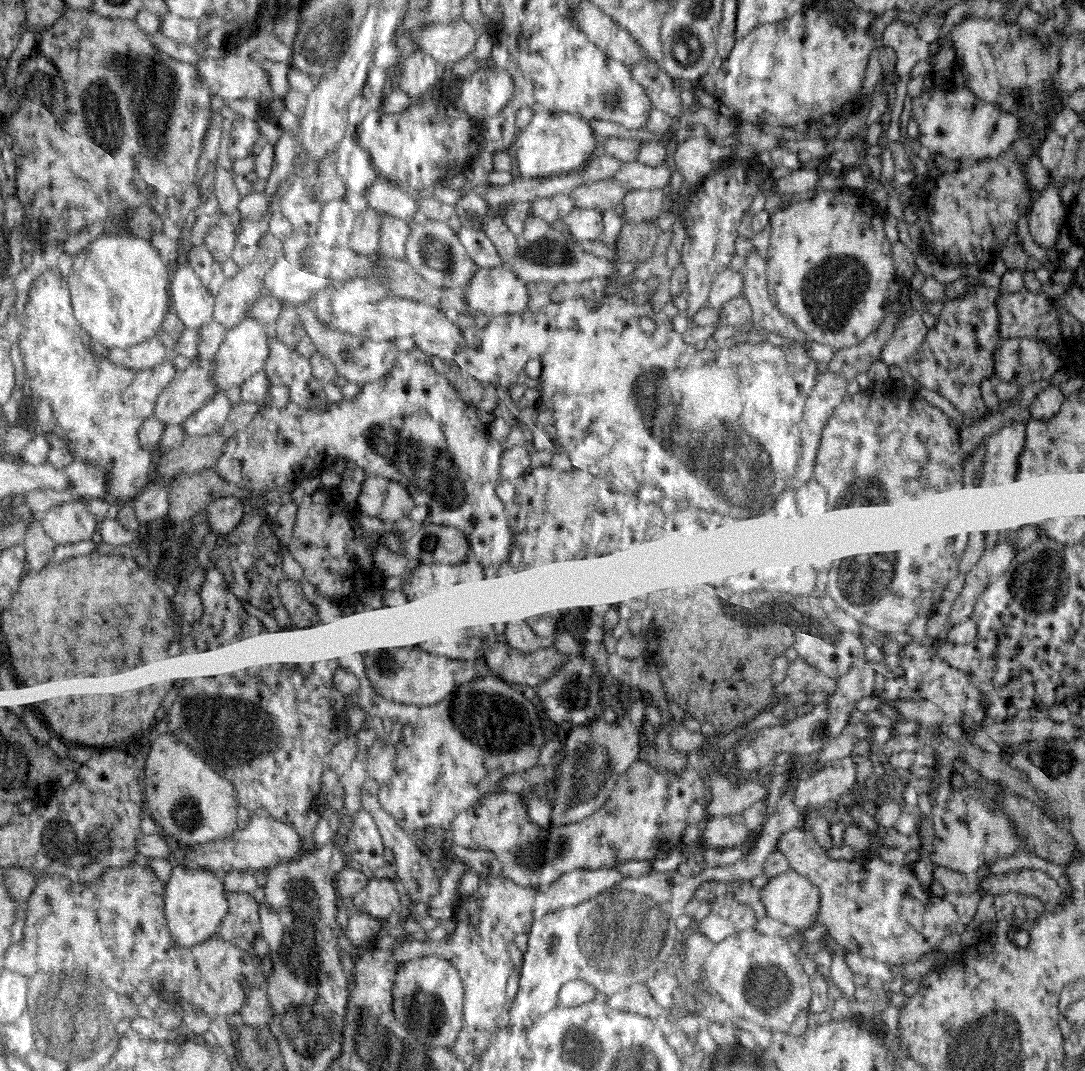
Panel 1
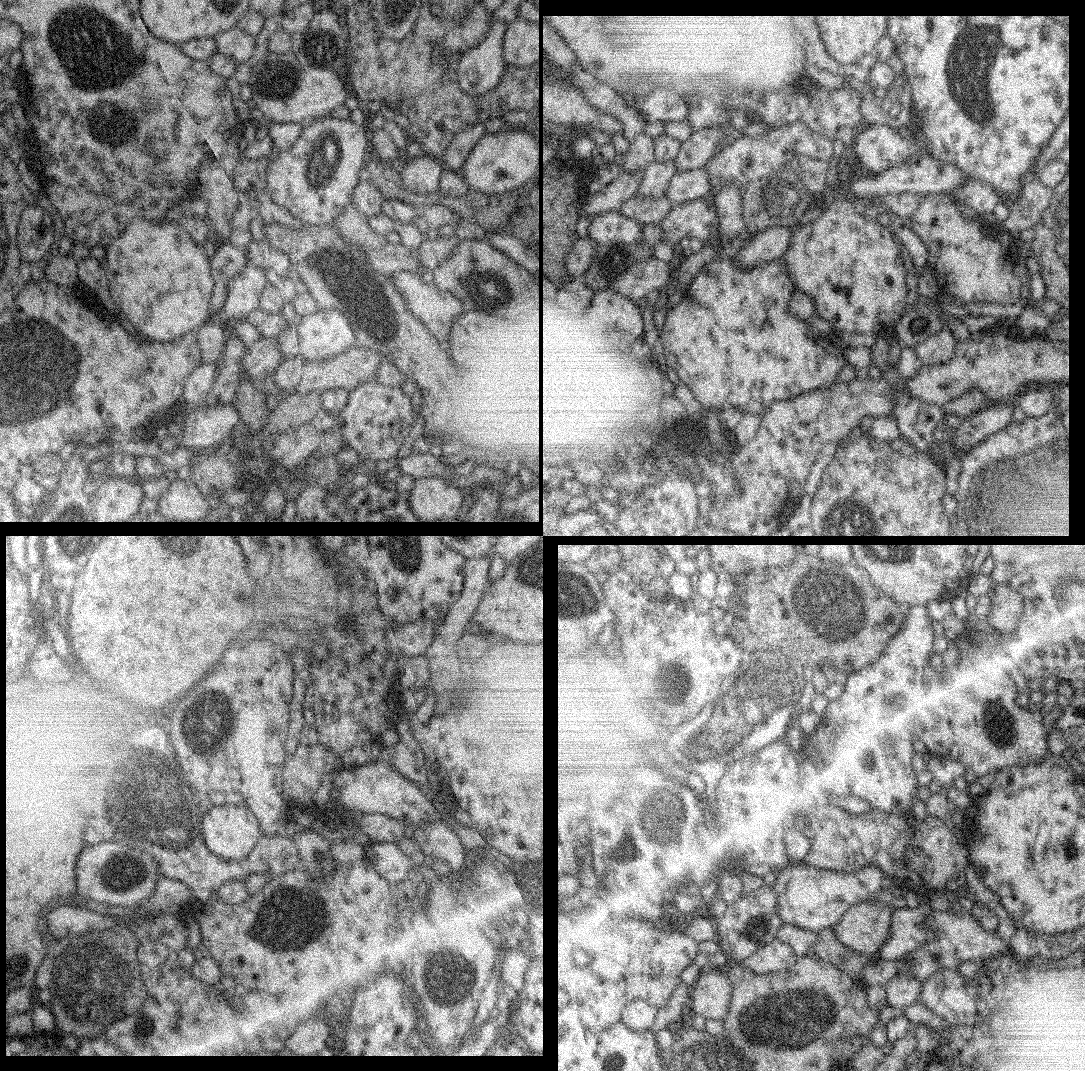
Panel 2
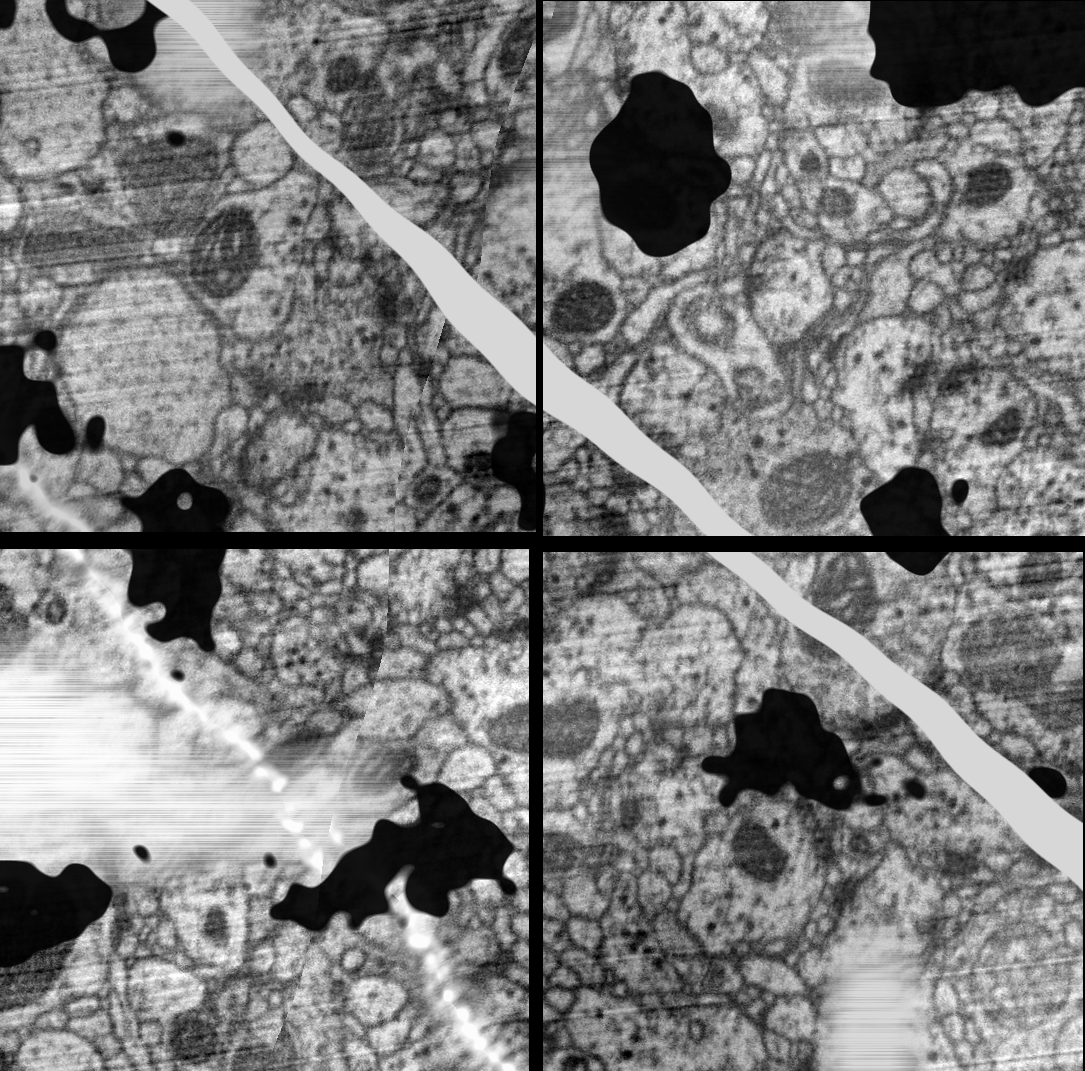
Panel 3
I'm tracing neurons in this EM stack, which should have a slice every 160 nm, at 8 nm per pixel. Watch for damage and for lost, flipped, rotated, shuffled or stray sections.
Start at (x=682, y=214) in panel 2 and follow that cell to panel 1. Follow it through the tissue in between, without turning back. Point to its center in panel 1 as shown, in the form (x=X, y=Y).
(x=645, y=205)

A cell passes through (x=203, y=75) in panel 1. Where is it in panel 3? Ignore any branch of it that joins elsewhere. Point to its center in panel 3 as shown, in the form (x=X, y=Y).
(x=158, y=991)

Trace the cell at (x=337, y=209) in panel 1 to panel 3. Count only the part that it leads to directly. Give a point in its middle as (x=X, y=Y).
(x=259, y=877)

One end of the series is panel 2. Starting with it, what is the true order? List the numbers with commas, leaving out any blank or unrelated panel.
2, 3, 1

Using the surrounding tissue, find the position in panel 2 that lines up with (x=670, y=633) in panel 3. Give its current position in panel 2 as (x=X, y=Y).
(x=693, y=490)

